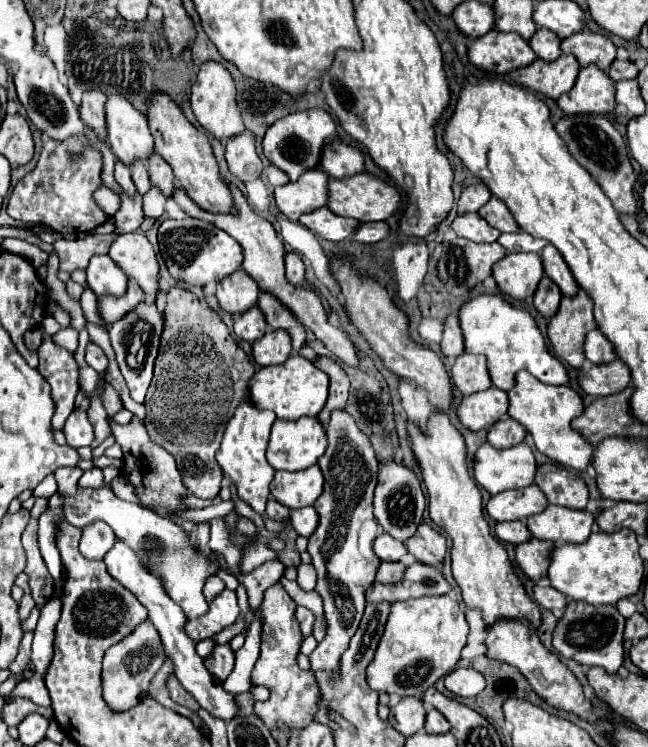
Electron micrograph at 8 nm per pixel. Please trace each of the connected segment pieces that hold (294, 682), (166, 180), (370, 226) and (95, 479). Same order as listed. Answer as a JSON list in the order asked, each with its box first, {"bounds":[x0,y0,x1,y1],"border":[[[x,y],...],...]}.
[{"bounds":[251,582,321,730],"border":[[[277,582],[273,584],[263,598],[263,632],[261,632],[261,654],[253,668],[251,682],[267,686],[271,690],[271,698],[255,704],[255,712],[265,724],[275,730],[279,722],[283,722],[291,730],[301,730],[313,720],[313,712],[317,712],[321,704],[321,688],[317,688],[317,680],[297,666],[297,654],[303,642],[303,634],[299,630],[299,622],[295,618],[295,602],[285,592],[285,588]]]},{"bounds":[147,154,175,196],"border":[[[149,154],[147,168],[149,168],[151,182],[155,186],[159,186],[165,196],[171,196],[173,190],[175,190],[175,176],[173,176],[169,164],[159,154]]]},{"bounds":[353,222,389,244],"border":[[[367,222],[355,230],[353,240],[363,242],[363,244],[377,244],[379,240],[387,236],[389,236],[389,226],[385,222]]]},{"bounds":[79,468,105,488],"border":[[[91,468],[87,472],[83,472],[83,476],[79,478],[81,488],[105,488],[105,480],[103,480],[103,472],[99,468]]]}]

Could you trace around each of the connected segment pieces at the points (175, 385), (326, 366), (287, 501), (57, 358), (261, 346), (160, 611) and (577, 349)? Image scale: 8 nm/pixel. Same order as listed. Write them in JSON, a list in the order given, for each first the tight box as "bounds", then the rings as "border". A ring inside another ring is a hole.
[{"bounds":[143,288,255,498],"border":[[[171,288],[167,292],[165,330],[161,336],[159,356],[155,360],[155,376],[149,386],[147,398],[143,402],[143,406],[147,410],[145,428],[149,432],[149,438],[155,444],[161,444],[161,448],[165,448],[171,456],[175,456],[181,478],[185,480],[185,488],[189,488],[189,494],[193,494],[197,498],[215,498],[221,490],[223,472],[215,460],[215,452],[221,444],[225,426],[227,426],[229,418],[233,416],[237,404],[241,404],[249,398],[247,382],[251,380],[253,372],[255,372],[255,368],[251,366],[247,354],[231,338],[225,322],[221,320],[221,316],[215,310],[211,310],[205,302],[201,302],[189,290]]]},{"bounds":[315,356,349,426],"border":[[[317,356],[315,358],[315,366],[321,368],[323,372],[327,372],[329,376],[329,398],[327,398],[327,404],[325,408],[321,410],[319,414],[319,420],[323,422],[323,426],[329,422],[329,414],[331,410],[335,408],[343,408],[345,402],[347,402],[347,392],[349,392],[349,378],[345,374],[345,370],[331,358],[327,356]]]},{"bounds":[271,466,323,510],"border":[[[311,466],[299,472],[279,470],[271,482],[271,496],[283,506],[297,510],[311,506],[323,492],[323,472],[319,466]]]},{"bounds":[37,336,79,430],"border":[[[49,336],[43,338],[37,352],[39,352],[37,370],[51,386],[51,398],[55,402],[55,414],[53,414],[51,424],[55,430],[61,430],[67,416],[75,408],[75,396],[79,392],[77,364],[75,364],[73,354],[53,344]]]},{"bounds":[253,330,291,366],"border":[[[269,330],[261,340],[253,342],[253,358],[259,366],[281,364],[291,356],[291,340],[287,332]]]},{"bounds":[103,542,239,722],"border":[[[115,542],[115,546],[107,552],[107,556],[103,558],[103,562],[107,564],[107,572],[109,572],[121,586],[129,588],[129,590],[137,596],[137,600],[141,600],[141,604],[147,608],[149,618],[151,618],[151,622],[155,624],[155,628],[157,628],[157,632],[159,632],[159,636],[161,636],[161,640],[163,640],[165,652],[167,652],[167,656],[171,658],[171,662],[173,662],[173,666],[175,666],[173,674],[175,674],[177,680],[183,684],[183,688],[185,688],[185,690],[199,702],[199,706],[201,706],[203,710],[207,710],[211,716],[221,718],[221,720],[225,720],[225,722],[233,720],[233,716],[239,714],[237,698],[235,698],[231,692],[227,692],[227,690],[221,686],[223,682],[217,680],[215,676],[211,676],[209,670],[205,668],[203,658],[195,652],[195,640],[191,640],[191,638],[185,634],[185,622],[187,622],[187,618],[185,618],[183,610],[165,594],[161,582],[157,580],[157,576],[149,574],[149,570],[141,564],[139,556],[137,556],[129,546],[125,546],[123,542]]]},{"bounds":[549,290,597,368],"border":[[[579,290],[575,296],[563,296],[559,312],[549,320],[550,347],[556,357],[571,368],[581,368],[585,354],[583,344],[587,332],[597,328],[593,318],[593,300]]]}]

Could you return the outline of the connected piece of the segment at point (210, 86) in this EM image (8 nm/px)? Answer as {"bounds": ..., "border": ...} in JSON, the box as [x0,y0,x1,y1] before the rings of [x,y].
{"bounds":[191,60,245,138],"border":[[[207,60],[201,64],[197,80],[191,88],[191,106],[193,106],[193,114],[197,116],[199,124],[205,130],[209,130],[215,138],[231,138],[245,130],[245,126],[241,122],[239,108],[237,108],[233,76],[223,64],[215,62],[215,60]]]}

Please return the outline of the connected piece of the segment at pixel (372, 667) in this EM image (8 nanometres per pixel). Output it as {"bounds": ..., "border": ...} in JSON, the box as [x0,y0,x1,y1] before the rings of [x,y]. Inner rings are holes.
{"bounds":[367,596,469,696],"border":[[[449,596],[393,602],[383,638],[367,668],[367,682],[377,692],[421,696],[455,668],[461,648],[467,644],[467,636],[469,624],[459,604]]]}

